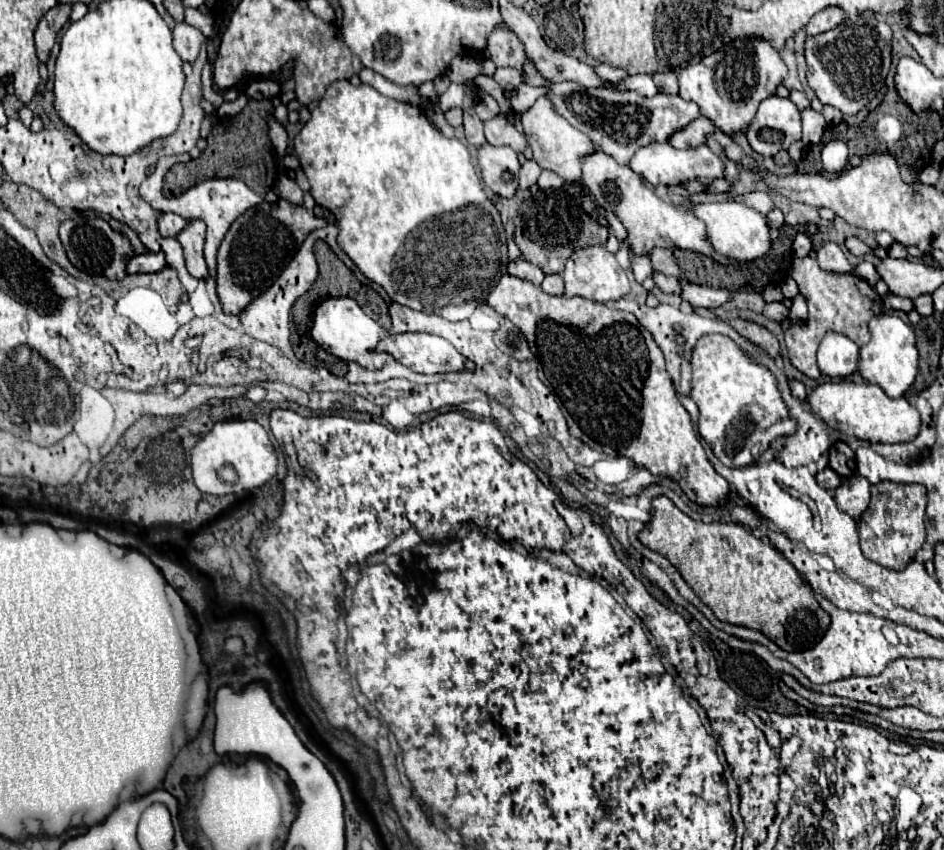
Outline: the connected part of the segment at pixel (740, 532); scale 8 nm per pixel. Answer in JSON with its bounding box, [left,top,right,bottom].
[639,497,831,651]

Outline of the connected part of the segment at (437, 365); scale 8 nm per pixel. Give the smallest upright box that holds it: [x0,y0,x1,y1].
[391,333,469,373]

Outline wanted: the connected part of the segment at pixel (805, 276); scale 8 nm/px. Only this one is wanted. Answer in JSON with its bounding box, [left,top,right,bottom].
[785,257,881,379]

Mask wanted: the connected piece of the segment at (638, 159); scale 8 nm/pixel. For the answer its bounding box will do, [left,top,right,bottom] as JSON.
[629,143,725,185]

